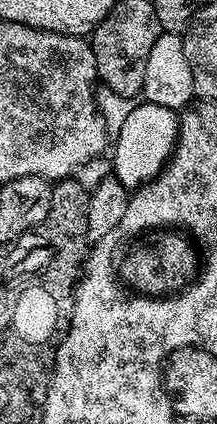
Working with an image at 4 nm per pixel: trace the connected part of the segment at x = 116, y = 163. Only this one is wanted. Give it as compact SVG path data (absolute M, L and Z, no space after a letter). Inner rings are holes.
M147 101L140 102L137 109L132 110L130 117L123 122L121 131L114 137L110 167L118 182L127 189L143 187L145 183L152 182L168 163L168 158L176 148L179 133L180 120L173 108L154 105Z

